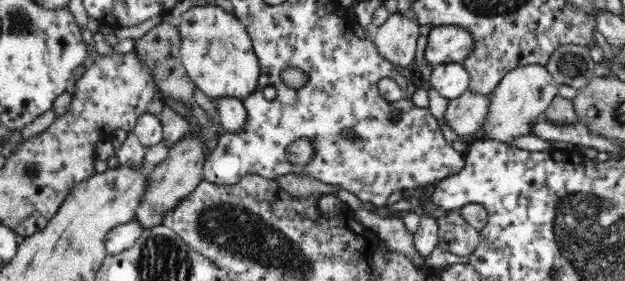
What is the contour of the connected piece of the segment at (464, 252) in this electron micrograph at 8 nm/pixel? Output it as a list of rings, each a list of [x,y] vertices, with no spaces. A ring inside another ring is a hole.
[[[450,211],[440,218],[438,246],[444,252],[469,257],[480,243],[480,230],[468,224],[459,211]]]

